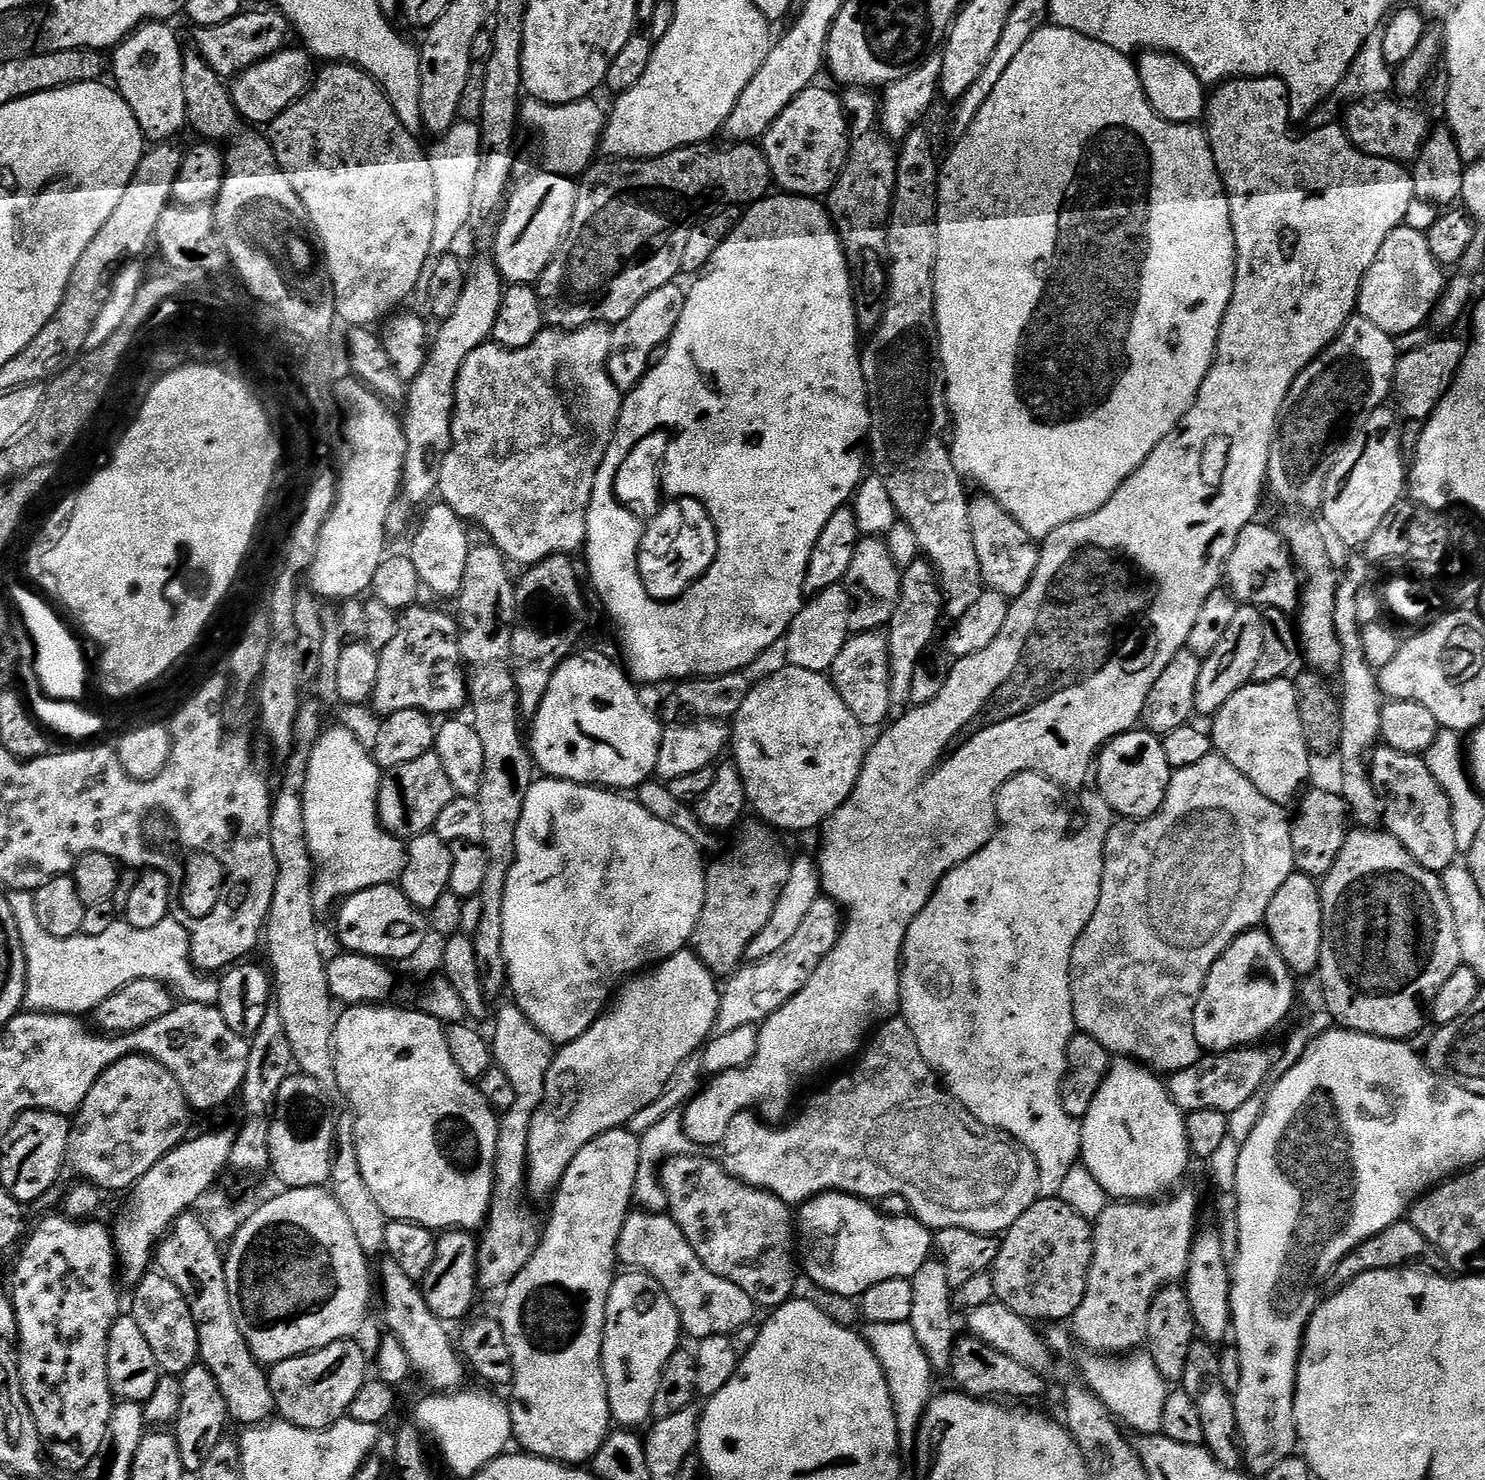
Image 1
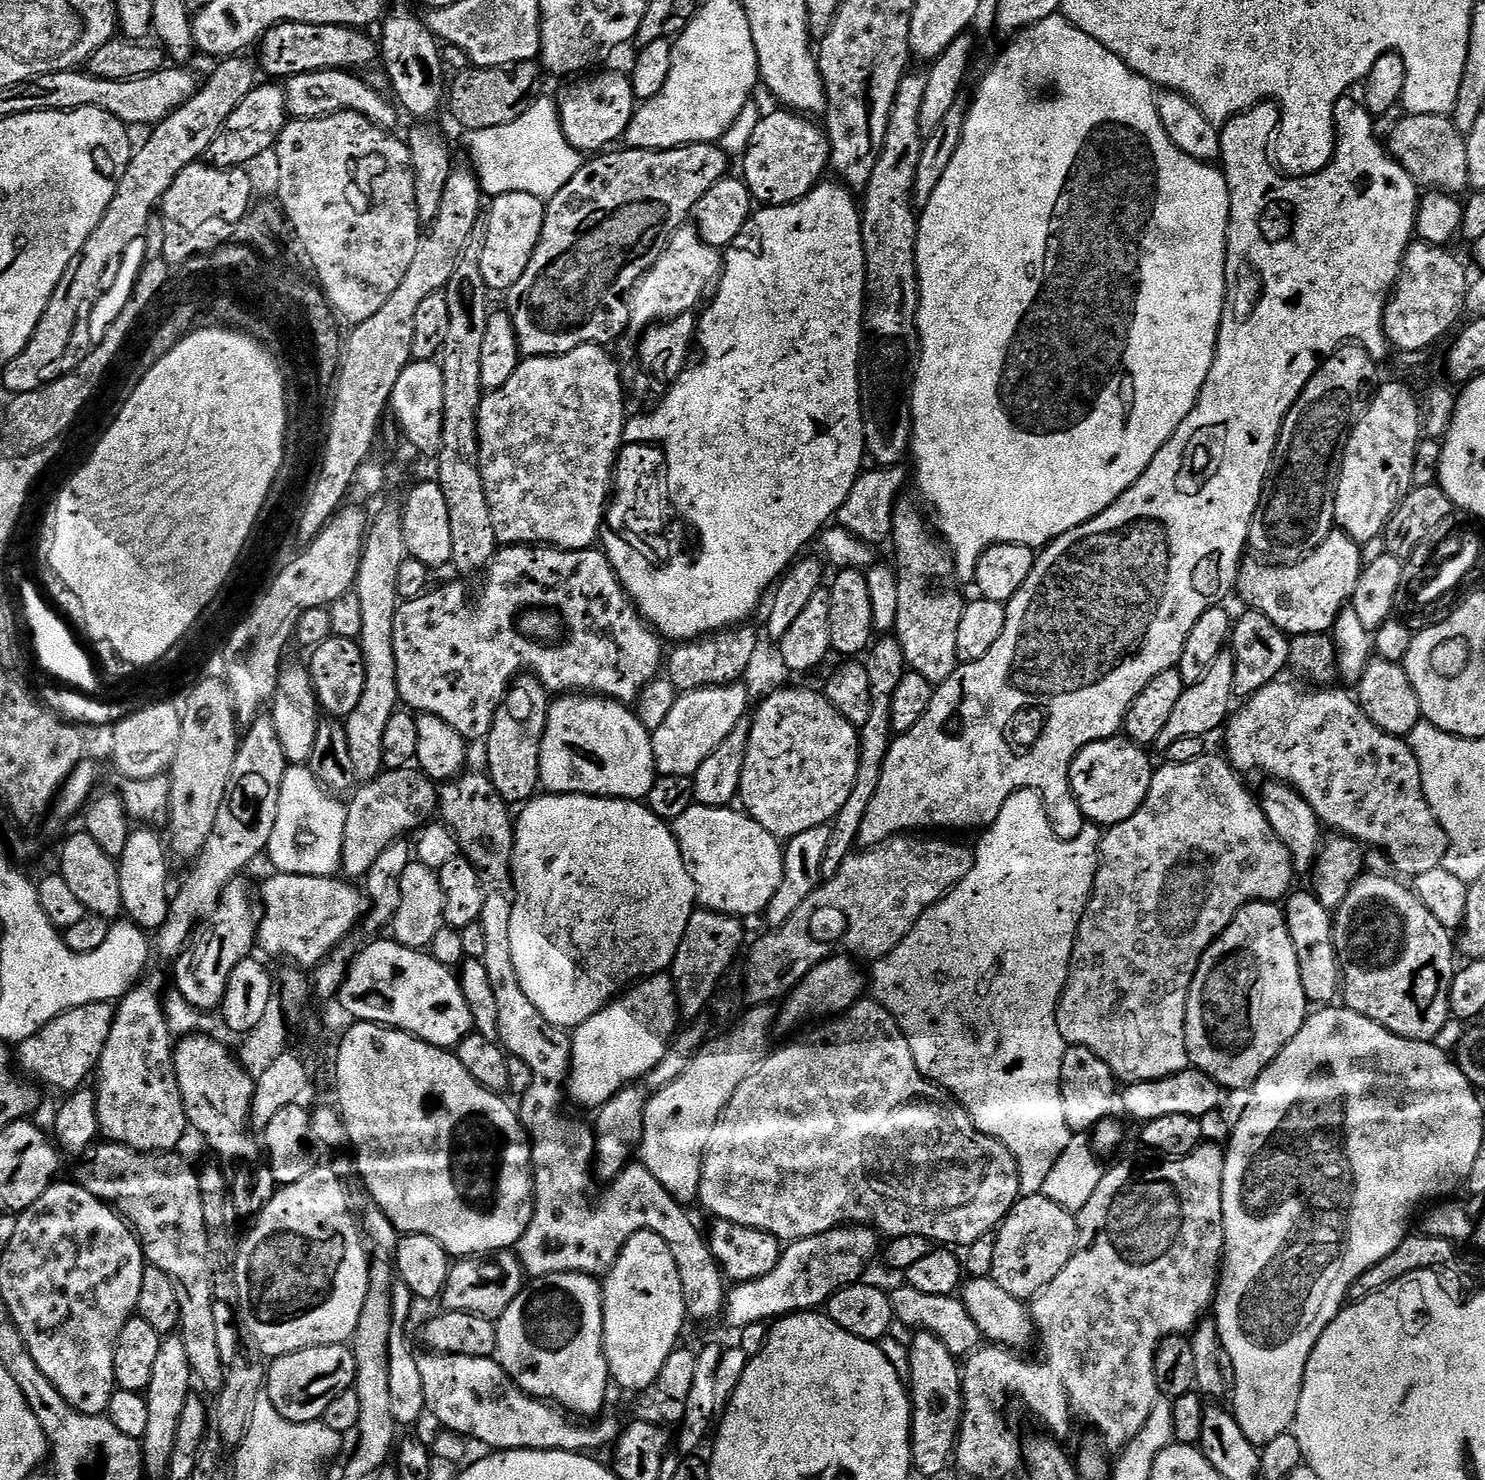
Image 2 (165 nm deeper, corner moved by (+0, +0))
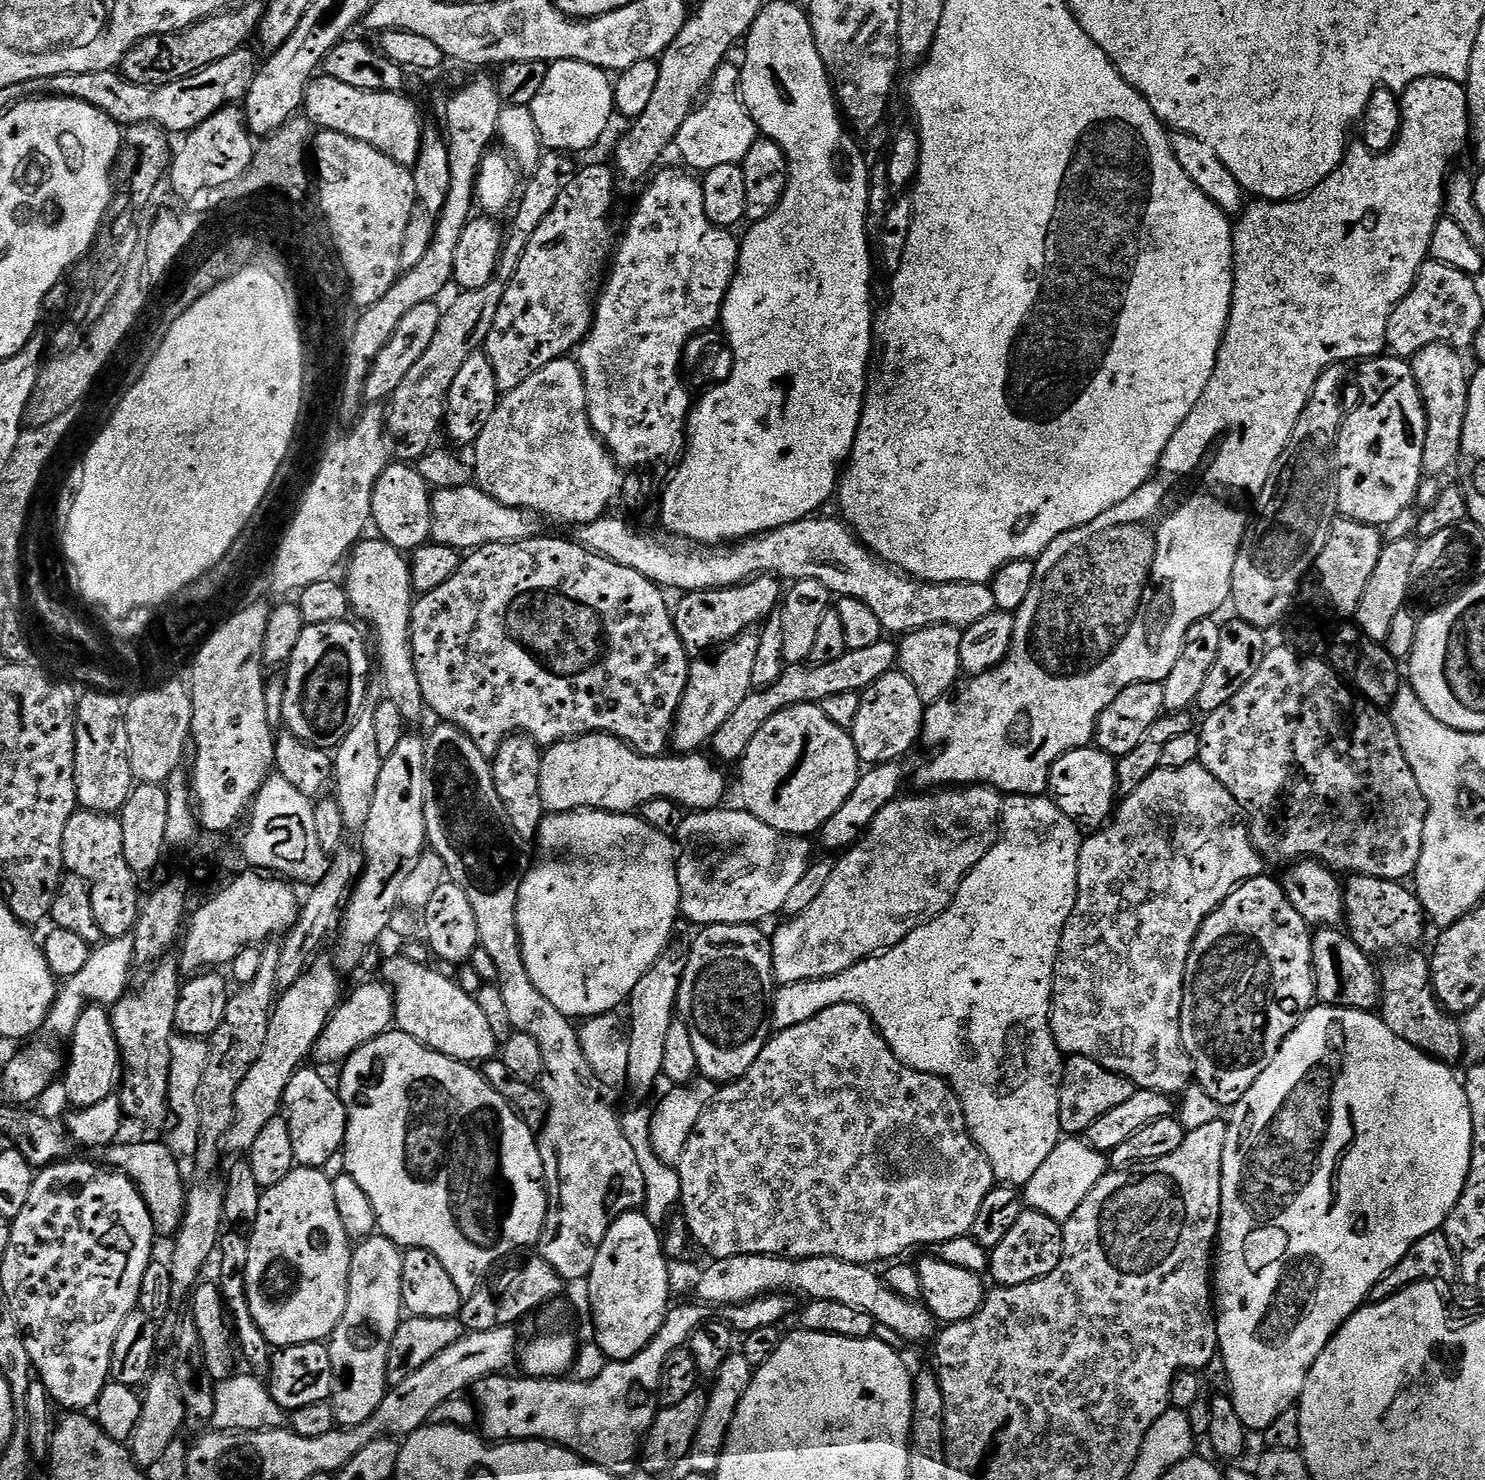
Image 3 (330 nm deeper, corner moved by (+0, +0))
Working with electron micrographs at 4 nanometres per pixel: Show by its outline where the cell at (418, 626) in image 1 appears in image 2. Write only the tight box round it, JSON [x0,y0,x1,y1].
[394,544,662,742]

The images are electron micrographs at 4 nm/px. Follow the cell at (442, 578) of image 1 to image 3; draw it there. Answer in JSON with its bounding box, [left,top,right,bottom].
[372,462,433,554]

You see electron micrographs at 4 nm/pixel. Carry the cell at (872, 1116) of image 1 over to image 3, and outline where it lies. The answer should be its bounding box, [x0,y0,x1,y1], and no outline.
[678,1004,997,1266]

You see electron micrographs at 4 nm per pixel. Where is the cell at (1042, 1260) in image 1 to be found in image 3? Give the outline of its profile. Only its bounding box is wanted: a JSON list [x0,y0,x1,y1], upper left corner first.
[988,1210,1064,1288]

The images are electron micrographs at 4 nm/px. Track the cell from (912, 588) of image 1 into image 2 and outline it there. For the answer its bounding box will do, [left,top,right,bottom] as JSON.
[820,634,906,880]

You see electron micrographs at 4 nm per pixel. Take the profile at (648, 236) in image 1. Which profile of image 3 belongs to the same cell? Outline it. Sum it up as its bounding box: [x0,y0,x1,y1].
[486,164,618,393]

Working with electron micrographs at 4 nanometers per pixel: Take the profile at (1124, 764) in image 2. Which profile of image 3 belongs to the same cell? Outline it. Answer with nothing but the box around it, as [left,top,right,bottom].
[1050,746,1118,830]

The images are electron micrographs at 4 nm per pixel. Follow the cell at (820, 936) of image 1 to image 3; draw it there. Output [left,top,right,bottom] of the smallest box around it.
[771,784,1005,986]

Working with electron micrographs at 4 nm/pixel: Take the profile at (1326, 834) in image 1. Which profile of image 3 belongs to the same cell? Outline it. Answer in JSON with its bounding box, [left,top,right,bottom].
[1343,874,1426,958]

